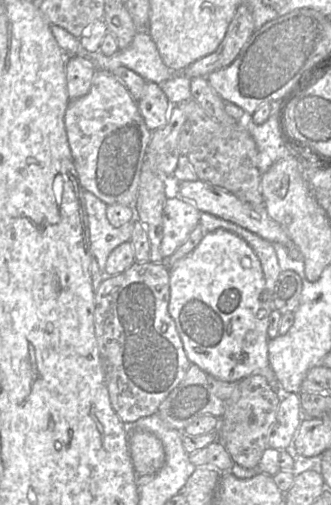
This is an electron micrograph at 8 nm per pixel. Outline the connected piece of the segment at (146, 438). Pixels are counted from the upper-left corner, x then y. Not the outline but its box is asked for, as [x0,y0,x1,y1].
[128,430,165,484]

